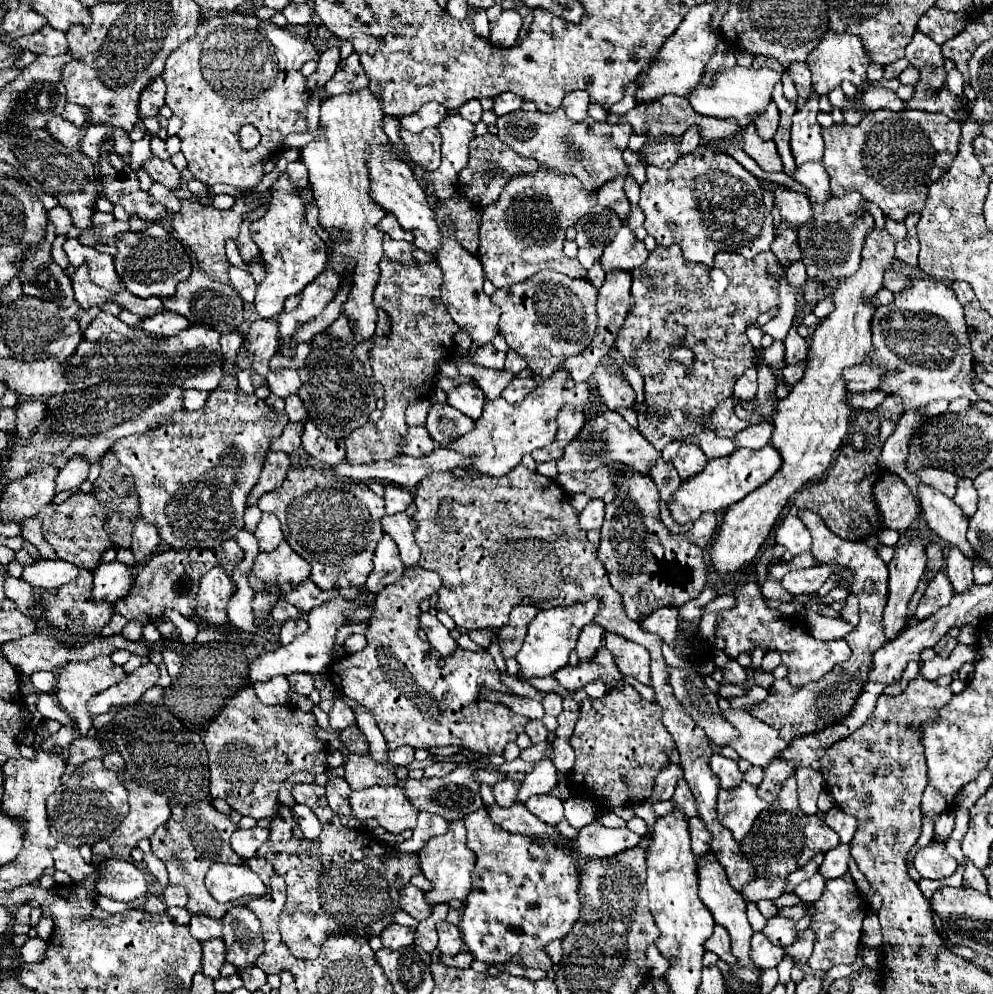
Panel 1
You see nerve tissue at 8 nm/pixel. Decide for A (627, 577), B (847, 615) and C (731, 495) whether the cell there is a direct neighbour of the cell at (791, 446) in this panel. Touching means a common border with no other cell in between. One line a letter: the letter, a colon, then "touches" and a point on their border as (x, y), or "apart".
A: touches (710, 546)
B: apart
C: touches (766, 481)

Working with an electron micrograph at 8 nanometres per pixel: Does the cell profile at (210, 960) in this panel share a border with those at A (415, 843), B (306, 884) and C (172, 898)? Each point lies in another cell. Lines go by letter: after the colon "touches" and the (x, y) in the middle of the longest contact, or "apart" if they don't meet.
A: apart
B: apart
C: apart

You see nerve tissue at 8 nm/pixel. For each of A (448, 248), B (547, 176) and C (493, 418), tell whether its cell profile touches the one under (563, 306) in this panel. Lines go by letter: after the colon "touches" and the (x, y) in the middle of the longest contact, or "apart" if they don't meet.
A: touches (500, 311)
B: touches (539, 272)
C: touches (551, 374)

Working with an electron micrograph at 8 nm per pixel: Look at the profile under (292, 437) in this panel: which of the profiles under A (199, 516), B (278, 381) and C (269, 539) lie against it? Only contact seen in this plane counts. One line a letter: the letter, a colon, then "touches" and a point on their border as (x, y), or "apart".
A: touches (279, 434)
B: apart
C: apart

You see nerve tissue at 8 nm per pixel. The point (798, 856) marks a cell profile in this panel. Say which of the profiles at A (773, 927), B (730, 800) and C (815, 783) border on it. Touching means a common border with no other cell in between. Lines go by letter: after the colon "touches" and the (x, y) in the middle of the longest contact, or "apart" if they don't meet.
A: apart
B: touches (756, 819)
C: touches (798, 800)

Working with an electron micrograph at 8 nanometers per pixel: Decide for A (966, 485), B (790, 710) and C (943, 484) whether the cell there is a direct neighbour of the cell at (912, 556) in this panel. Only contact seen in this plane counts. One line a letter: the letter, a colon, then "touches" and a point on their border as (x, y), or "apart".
A: apart
B: touches (886, 603)
C: apart

